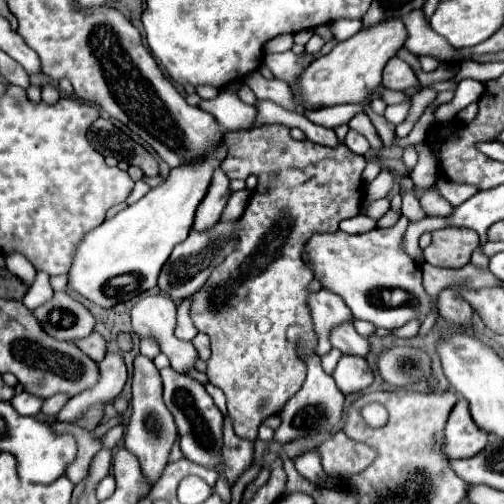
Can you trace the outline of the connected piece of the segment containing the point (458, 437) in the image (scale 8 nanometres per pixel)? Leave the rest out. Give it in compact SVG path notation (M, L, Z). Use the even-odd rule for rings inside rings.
M459 399L443 429L443 455L447 459L467 459L487 445L487 433L475 425L465 399Z

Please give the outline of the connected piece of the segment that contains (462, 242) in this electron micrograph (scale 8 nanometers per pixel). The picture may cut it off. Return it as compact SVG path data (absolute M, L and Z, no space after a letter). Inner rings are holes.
M447 227L433 233L433 243L423 251L425 261L435 267L459 269L469 263L479 237L467 227Z

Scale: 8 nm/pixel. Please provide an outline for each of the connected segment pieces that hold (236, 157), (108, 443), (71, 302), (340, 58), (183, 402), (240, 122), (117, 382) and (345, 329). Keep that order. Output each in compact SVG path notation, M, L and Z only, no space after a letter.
M267 125L251 131L229 133L227 137L229 155L221 163L221 169L230 180L245 179L244 173L257 177L257 187L247 203L243 217L235 223L237 245L233 253L219 263L205 285L189 297L189 315L197 331L207 333L211 339L211 357L207 363L209 383L217 385L227 399L227 409L233 421L237 437L255 441L261 421L269 415L279 413L281 405L301 389L305 369L303 361L297 357L299 341L315 347L315 333L311 333L311 315L305 305L309 295L307 285L311 283L311 273L299 253L311 233L335 233L341 219L351 219L359 215L365 183L361 183L361 173L365 169L365 157L355 155L347 145L325 147L309 139L295 141L285 125Z
M117 425L117 427L113 427L111 431L107 431L107 433L105 433L105 437L103 437L103 447L113 449L113 447L121 441L123 433L125 433L125 427L123 427L123 425Z
M57 291L51 301L33 311L43 331L59 341L73 341L93 333L93 315L65 291Z
M393 17L389 21L381 21L371 27L365 27L353 37L349 37L347 41L337 43L329 55L315 59L305 69L305 75L301 77L303 99L297 99L297 103L301 105L301 109L321 109L321 107L333 107L333 105L343 105L343 103L363 103L365 113L371 117L383 143L387 147L395 145L395 125L391 125L385 117L375 115L367 103L367 97L381 83L383 67L387 65L391 57L397 55L405 39L407 39L407 29L405 29L403 19Z
M167 367L167 369L161 369L161 377L163 377L163 387L165 387L165 391L163 391L165 403L167 403L169 411L173 413L177 429L179 429L181 451L193 463L199 463L209 469L221 469L221 463L219 463L219 449L223 445L221 411L217 409L217 405L213 403L213 399L205 391L205 387L201 383L189 379L187 375L181 375L175 369Z
M221 91L221 95L213 101L201 101L201 109L211 113L227 131L251 127L255 119L255 107L239 101L237 93L233 91Z
M117 353L105 355L105 359L99 363L99 381L93 387L85 389L83 393L71 397L69 403L57 415L57 419L73 421L81 417L89 407L113 401L121 393L125 381L127 381L127 369L123 357Z
M341 325L339 329L335 329L335 333L331 333L331 343L341 353L359 355L359 357L367 357L369 349L371 349L369 341L365 337L361 337L359 333L355 333L353 325Z

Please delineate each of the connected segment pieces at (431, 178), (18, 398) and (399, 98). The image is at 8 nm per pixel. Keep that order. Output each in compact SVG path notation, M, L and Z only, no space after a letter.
M419 143L415 148L418 153L418 161L411 173L415 184L413 189L428 188L436 182L437 162L427 144Z
M23 391L23 393L19 393L19 395L15 395L15 397L11 399L11 405L15 407L15 411L17 411L19 415L37 415L37 413L41 413L43 401L45 401L45 399L35 397L35 395Z
M384 88L381 98L387 105L393 105L408 100L404 92L393 91L387 88Z

